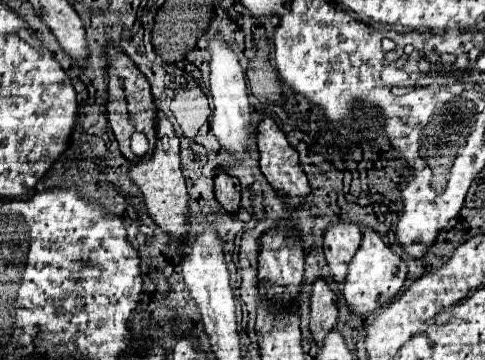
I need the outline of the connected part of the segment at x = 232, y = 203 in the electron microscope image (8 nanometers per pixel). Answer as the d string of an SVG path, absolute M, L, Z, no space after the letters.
M219 172L219 174L215 176L215 198L217 198L217 202L223 206L225 212L237 214L237 210L239 210L239 206L241 206L239 180L227 176L225 172Z

